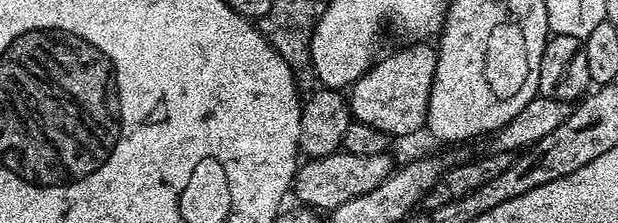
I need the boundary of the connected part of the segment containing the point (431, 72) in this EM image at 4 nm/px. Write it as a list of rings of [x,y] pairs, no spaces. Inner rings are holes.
[[[431,42],[413,43],[410,47],[401,47],[390,55],[385,55],[376,60],[373,66],[365,74],[361,75],[357,82],[352,84],[353,95],[348,96],[349,109],[352,118],[363,125],[371,125],[390,137],[397,135],[413,135],[417,130],[425,127],[425,118],[429,108],[431,97],[431,85],[435,81],[435,69],[437,68],[437,49]]]

